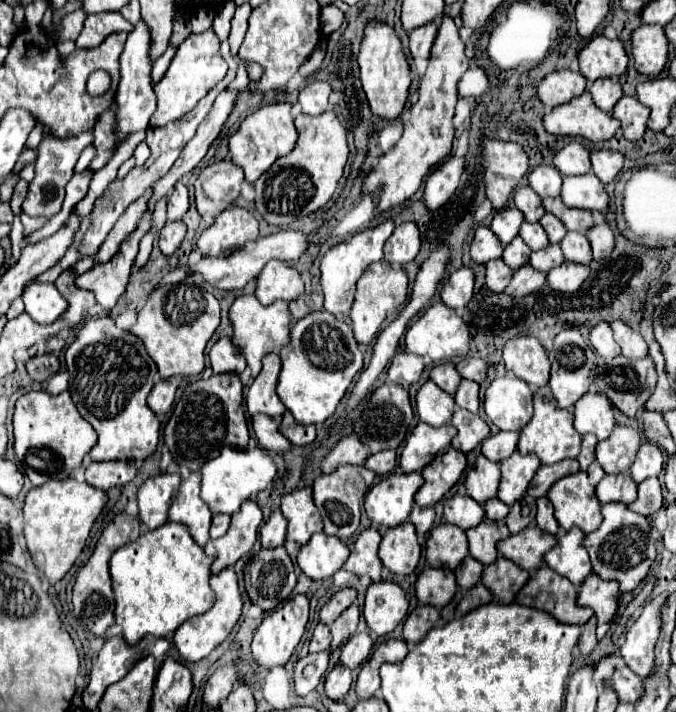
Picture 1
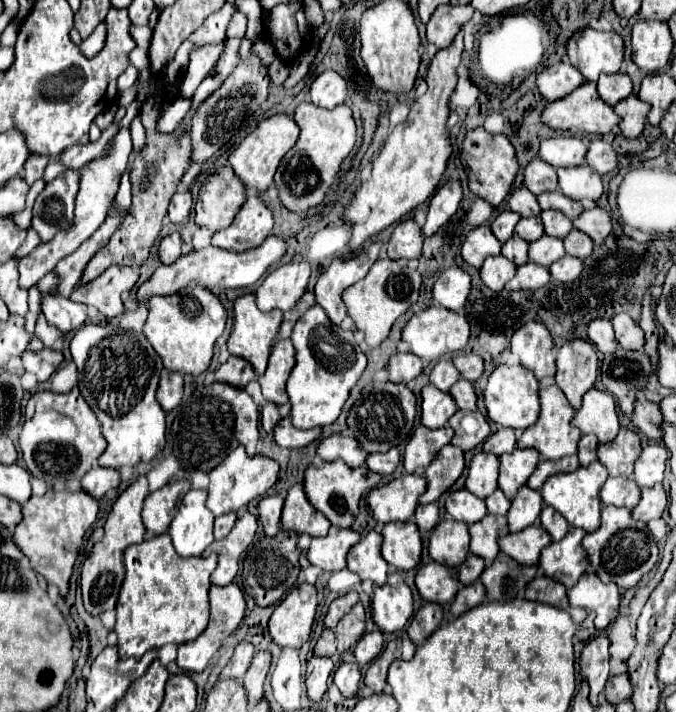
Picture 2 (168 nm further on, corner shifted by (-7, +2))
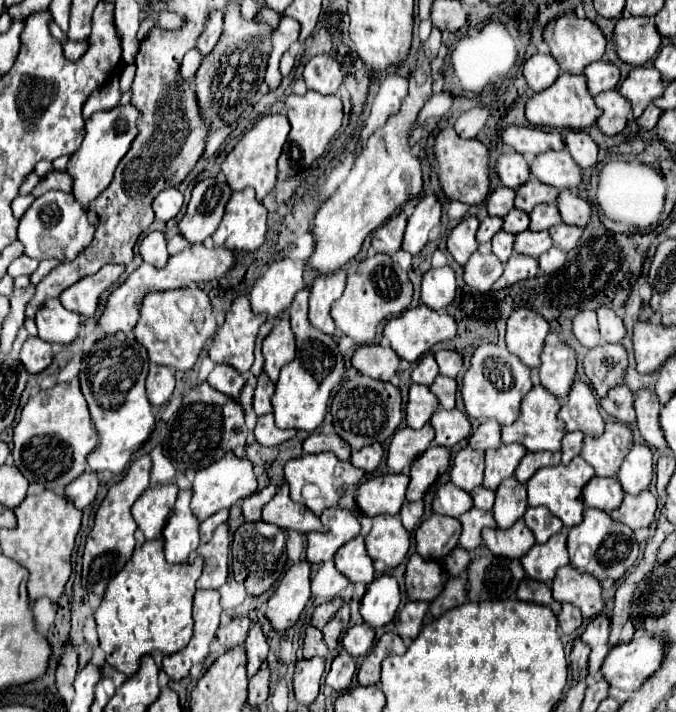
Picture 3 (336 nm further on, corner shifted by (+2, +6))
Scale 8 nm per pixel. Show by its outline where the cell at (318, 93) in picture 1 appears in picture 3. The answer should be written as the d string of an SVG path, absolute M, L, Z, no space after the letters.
M318 54L306 62L304 80L310 90L322 94L336 94L342 86L344 74L336 58L332 58L330 54Z

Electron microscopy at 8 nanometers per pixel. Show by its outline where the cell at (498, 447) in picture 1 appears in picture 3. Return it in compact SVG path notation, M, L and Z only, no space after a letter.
M484 420L478 430L472 432L468 444L476 450L488 450L500 446L500 424L496 420Z

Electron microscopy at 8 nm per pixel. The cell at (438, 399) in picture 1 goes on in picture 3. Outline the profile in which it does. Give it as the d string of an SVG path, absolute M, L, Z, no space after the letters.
M412 384L408 392L408 404L406 404L406 426L414 430L422 428L438 410L438 406L440 404L428 386Z

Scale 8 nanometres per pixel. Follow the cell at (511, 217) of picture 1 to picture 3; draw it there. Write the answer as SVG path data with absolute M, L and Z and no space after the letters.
M486 216L482 218L480 222L480 228L478 228L478 234L476 234L476 240L478 244L486 244L492 240L492 236L502 228L502 218L494 218L494 216Z

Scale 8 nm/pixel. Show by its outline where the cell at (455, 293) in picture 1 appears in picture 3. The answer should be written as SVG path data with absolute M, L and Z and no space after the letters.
M450 266L430 268L422 276L420 298L428 308L432 310L446 308L454 300L454 294L456 294L456 278Z

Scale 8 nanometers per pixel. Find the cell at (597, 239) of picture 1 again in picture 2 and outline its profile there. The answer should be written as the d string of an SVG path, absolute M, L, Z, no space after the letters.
M599 206L585 208L583 214L577 220L573 220L573 224L575 224L575 228L579 228L587 236L591 236L591 240L595 244L601 244L601 240L605 240L605 236L609 236L609 232L613 228L611 216Z

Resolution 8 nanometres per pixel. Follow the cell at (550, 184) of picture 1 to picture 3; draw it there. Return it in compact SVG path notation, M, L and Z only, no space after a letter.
M506 150L504 154L500 154L494 170L496 170L500 182L514 190L530 178L528 162L524 160L524 156L520 156L518 152L512 152L512 150Z

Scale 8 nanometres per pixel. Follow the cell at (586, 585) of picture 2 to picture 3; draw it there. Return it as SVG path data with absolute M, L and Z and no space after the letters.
M564 566L556 572L552 580L552 594L558 602L570 602L580 608L582 616L594 618L602 612L604 602L600 596L600 584L596 578L578 572L572 566Z

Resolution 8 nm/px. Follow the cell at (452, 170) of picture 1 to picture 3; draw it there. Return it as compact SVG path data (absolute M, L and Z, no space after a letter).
M434 194L422 198L414 214L408 218L408 226L402 240L402 250L410 254L418 254L426 246L430 230L436 224L440 224L440 214L442 214L442 204Z

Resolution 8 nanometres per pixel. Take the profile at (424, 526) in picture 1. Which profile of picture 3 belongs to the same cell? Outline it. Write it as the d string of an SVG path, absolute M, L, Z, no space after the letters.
M420 500L418 502L404 502L404 506L400 510L400 520L408 532L412 532L416 528L416 524L422 518L422 512L424 512L424 502L420 502Z

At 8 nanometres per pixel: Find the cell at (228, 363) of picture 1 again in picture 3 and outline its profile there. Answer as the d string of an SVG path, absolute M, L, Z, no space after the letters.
M218 364L210 374L208 374L208 384L212 388L216 388L218 392L238 400L238 394L242 390L242 386L246 384L246 380L242 378L240 372L236 372L232 366L226 364Z

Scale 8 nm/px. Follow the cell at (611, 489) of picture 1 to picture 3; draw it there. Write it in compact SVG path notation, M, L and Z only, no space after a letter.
M594 476L582 490L582 500L590 508L612 512L622 504L624 490L616 478L598 478Z

